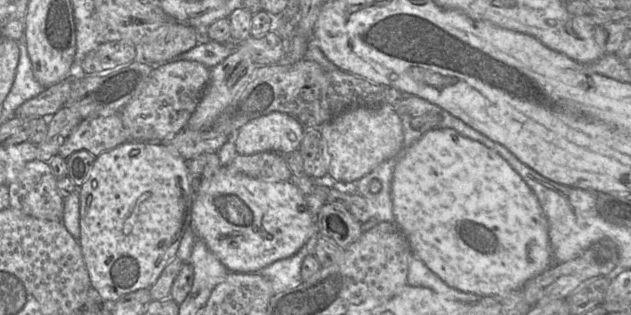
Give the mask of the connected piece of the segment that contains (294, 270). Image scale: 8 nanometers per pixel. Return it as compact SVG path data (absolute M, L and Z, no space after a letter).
M308 241L293 256L278 260L270 264L269 266L265 267L264 269L262 269L260 272L256 272L256 273L262 274L270 282L273 294L278 294L282 291L295 288L303 281L301 278L302 262L307 255L310 255L310 254L314 255L314 251L315 251L315 248L314 248L313 251L311 251L310 253L307 253L307 250L306 250L307 244L308 244Z

